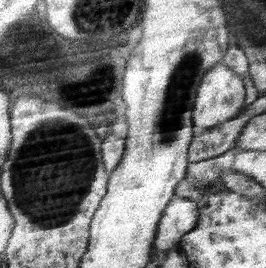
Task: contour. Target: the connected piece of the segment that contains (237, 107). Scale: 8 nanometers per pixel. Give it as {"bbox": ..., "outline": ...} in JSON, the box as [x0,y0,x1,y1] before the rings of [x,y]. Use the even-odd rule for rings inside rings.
{"bbox":[194,63,247,136],"outline":[[[219,63],[217,67],[206,73],[198,93],[198,101],[194,110],[195,136],[239,118],[246,108],[247,98],[246,79],[237,75],[237,71],[233,67],[229,67],[227,63]]]}

